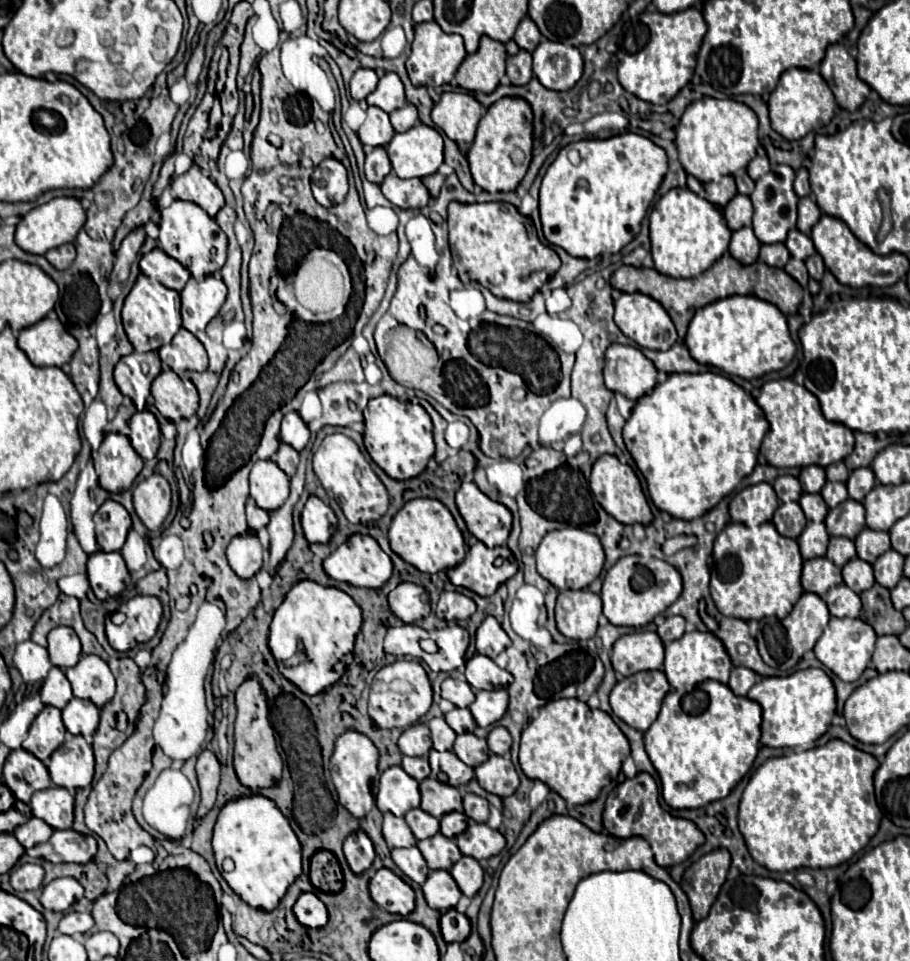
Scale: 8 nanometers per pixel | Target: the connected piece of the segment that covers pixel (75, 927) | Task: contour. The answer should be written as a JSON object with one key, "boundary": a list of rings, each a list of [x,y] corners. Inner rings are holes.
{"boundary":[[[72,911],[72,913],[64,915],[64,919],[58,925],[58,931],[64,933],[64,935],[84,935],[92,927],[94,927],[94,919],[88,911],[84,911],[84,913]]]}

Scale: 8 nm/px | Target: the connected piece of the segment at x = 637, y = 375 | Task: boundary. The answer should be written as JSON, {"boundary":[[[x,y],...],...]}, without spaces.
{"boundary":[[[612,343],[604,353],[604,385],[628,399],[640,399],[656,385],[656,367],[638,347]]]}

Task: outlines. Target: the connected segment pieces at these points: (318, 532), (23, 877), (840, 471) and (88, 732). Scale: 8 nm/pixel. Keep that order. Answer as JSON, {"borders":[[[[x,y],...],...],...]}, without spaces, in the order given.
{"borders":[[[[310,497],[302,511],[302,529],[310,543],[328,543],[336,531],[336,515],[334,511],[320,501],[318,497]]],[[[34,863],[18,865],[10,873],[10,885],[14,887],[14,891],[40,889],[42,887],[42,879],[44,879],[44,869],[40,865],[34,865]]],[[[842,461],[832,463],[830,467],[826,467],[826,475],[828,475],[828,481],[842,481],[844,483],[848,479],[848,469]]],[[[72,699],[64,711],[62,711],[62,721],[66,731],[70,731],[72,735],[82,735],[86,739],[90,739],[100,723],[100,709],[86,699]]]]}

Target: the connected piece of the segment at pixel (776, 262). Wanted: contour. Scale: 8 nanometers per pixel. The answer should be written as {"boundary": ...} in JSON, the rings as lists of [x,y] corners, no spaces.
{"boundary":[[[772,243],[772,245],[762,245],[760,259],[772,267],[784,267],[790,259],[790,253],[784,243]]]}

